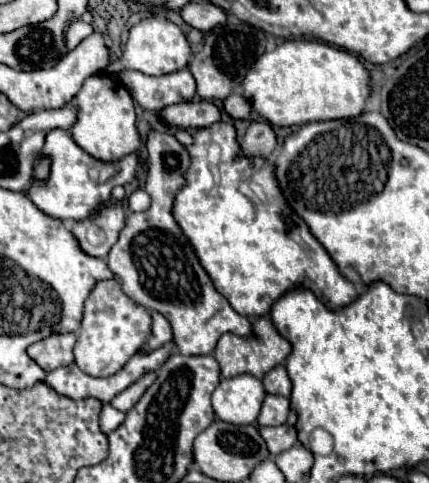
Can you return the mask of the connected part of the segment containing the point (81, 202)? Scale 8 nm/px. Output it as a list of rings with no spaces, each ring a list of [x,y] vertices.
[[[54,128],[46,134],[40,156],[50,160],[50,172],[48,172],[46,180],[32,178],[28,196],[40,210],[44,210],[46,214],[60,218],[60,220],[66,220],[66,218],[84,220],[86,216],[90,216],[90,212],[94,212],[98,206],[102,206],[110,200],[110,192],[114,186],[124,186],[134,181],[138,170],[136,154],[128,154],[116,162],[96,160],[88,152],[84,152],[70,138],[70,134],[66,130],[60,130],[60,128]]]

